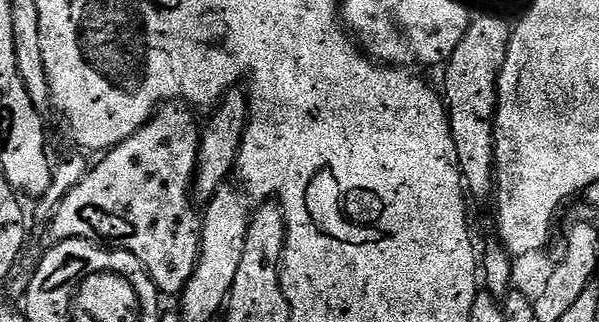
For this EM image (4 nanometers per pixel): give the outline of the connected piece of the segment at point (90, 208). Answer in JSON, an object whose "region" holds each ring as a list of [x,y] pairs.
{"region":[[[169,102],[157,109],[153,113],[148,122],[146,122],[139,131],[131,134],[131,138],[127,138],[122,144],[117,144],[114,148],[108,149],[100,157],[101,160],[97,165],[90,167],[86,175],[81,179],[80,183],[75,185],[73,189],[67,193],[64,199],[61,200],[61,205],[57,207],[56,212],[53,213],[49,224],[50,241],[60,242],[62,240],[87,240],[90,242],[104,242],[106,245],[112,246],[114,249],[130,252],[135,254],[135,258],[139,258],[139,262],[143,262],[143,266],[147,270],[147,274],[151,278],[151,282],[155,282],[158,293],[162,297],[173,298],[180,297],[181,291],[187,286],[187,282],[191,278],[191,274],[195,270],[195,266],[201,257],[201,221],[203,219],[202,213],[193,209],[195,205],[195,177],[197,175],[197,159],[200,154],[201,136],[203,133],[202,125],[197,125],[197,120],[189,112],[190,109],[185,106],[178,106],[176,103]]]}

